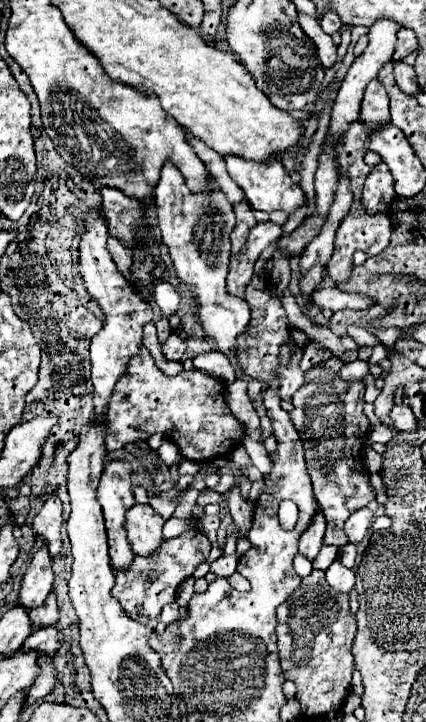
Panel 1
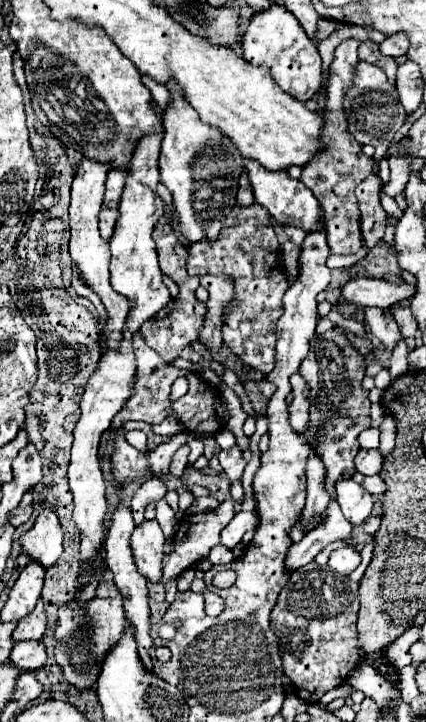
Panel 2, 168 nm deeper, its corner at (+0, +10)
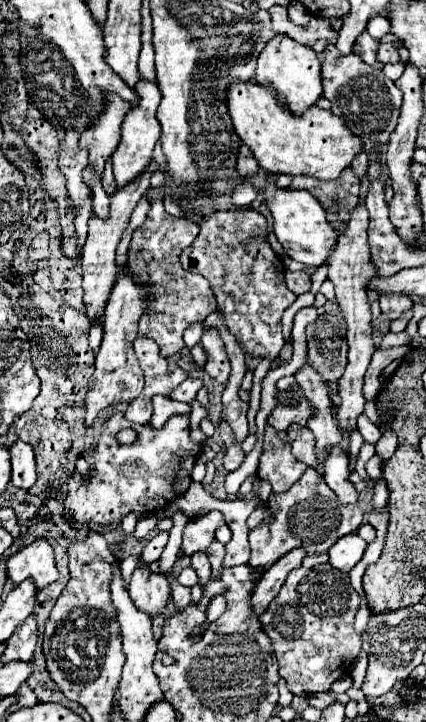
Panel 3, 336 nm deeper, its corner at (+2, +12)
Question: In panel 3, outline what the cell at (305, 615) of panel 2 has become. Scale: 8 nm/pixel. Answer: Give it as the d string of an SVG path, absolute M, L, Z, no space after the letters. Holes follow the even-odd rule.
M331 564L315 568L295 568L289 572L281 592L261 614L265 634L273 640L279 674L289 690L299 696L329 692L331 684L347 676L359 650L361 638L353 630L353 620L359 610L359 594L349 582L349 576Z

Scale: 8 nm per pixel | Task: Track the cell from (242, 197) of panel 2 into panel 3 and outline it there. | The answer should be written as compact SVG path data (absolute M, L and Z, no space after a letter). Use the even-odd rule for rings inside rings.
M243 144L239 150L239 160L237 160L237 172L241 180L251 180L259 170L257 160L253 158L253 154L249 152L249 148Z

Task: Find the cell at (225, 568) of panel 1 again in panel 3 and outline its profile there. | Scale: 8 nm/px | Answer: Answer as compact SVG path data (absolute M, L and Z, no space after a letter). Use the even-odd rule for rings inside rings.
M213 542L209 548L207 548L207 556L209 556L209 562L211 562L211 568L213 568L213 578L219 578L219 570L223 568L223 558L225 558L225 546L221 542Z

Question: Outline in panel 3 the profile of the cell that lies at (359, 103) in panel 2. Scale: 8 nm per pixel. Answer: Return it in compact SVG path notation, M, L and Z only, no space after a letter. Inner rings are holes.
M331 44L323 56L323 96L331 100L331 112L339 116L347 128L359 136L367 146L387 144L393 128L397 126L397 116L401 108L401 92L389 80L383 70L369 68L357 54L337 56L335 46Z

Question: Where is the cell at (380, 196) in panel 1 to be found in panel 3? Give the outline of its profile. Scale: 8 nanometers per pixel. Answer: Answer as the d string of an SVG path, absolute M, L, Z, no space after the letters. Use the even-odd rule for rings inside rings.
M363 202L357 204L357 208L351 212L351 220L347 230L337 238L337 244L327 260L329 264L329 274L327 278L335 286L335 302L343 312L345 324L347 324L347 344L349 344L349 362L345 368L345 374L339 378L339 396L341 396L341 406L337 408L337 422L343 430L351 430L357 424L357 416L363 412L365 398L361 394L363 386L363 376L369 368L371 356L375 352L373 344L373 328L371 328L371 304L365 292L365 284L377 276L377 266L371 262L369 254L369 242L367 242L367 226L369 226L369 212Z

